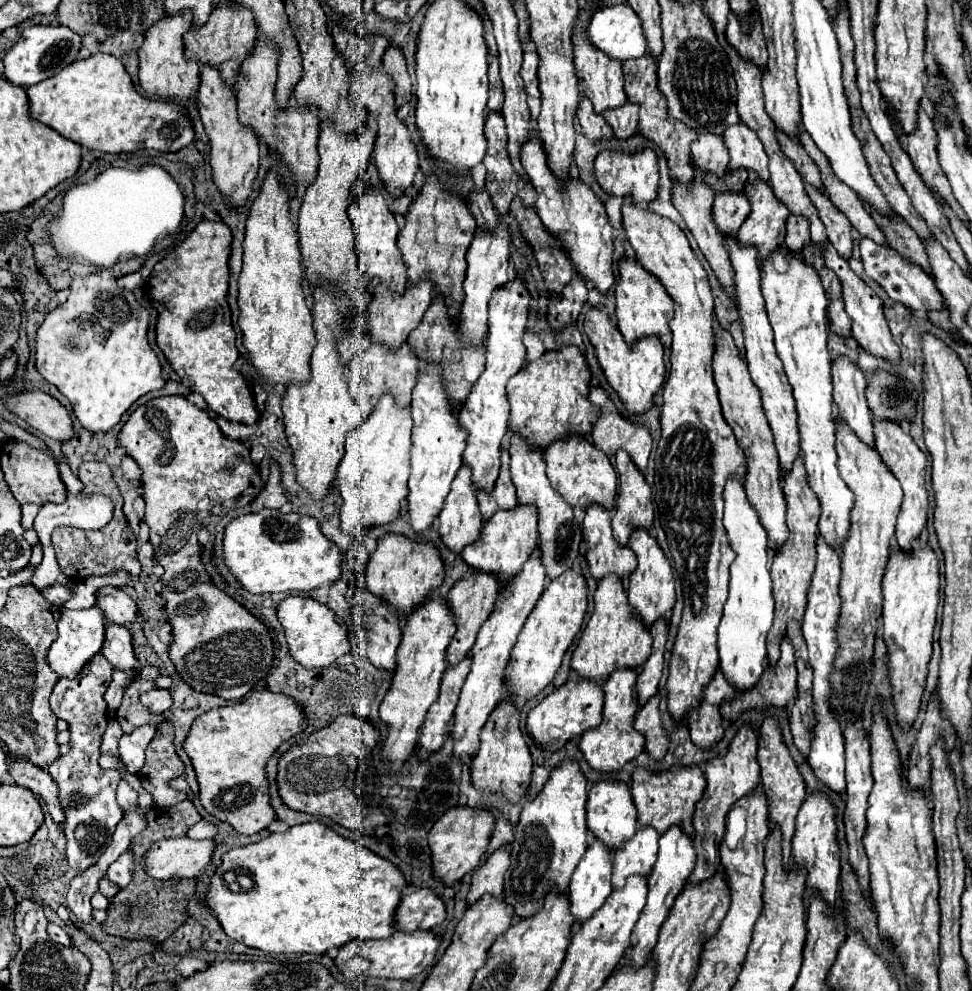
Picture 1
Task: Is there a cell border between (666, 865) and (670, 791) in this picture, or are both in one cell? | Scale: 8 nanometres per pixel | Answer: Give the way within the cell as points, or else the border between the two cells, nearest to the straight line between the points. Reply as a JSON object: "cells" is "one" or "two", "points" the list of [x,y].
{"cells":"two","points":[[661,834],[665,833],[672,825],[681,825],[683,826],[683,830],[686,833],[695,834]]}

